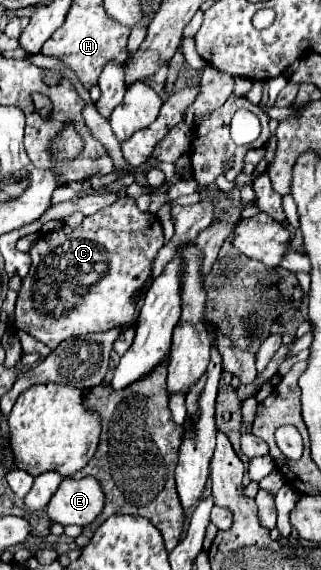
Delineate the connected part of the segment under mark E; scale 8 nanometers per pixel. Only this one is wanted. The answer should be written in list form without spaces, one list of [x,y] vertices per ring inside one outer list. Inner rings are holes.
[[[84,476],[80,480],[64,478],[48,502],[46,510],[52,522],[62,526],[78,524],[86,526],[96,520],[104,508],[104,492],[100,480],[94,476]]]

